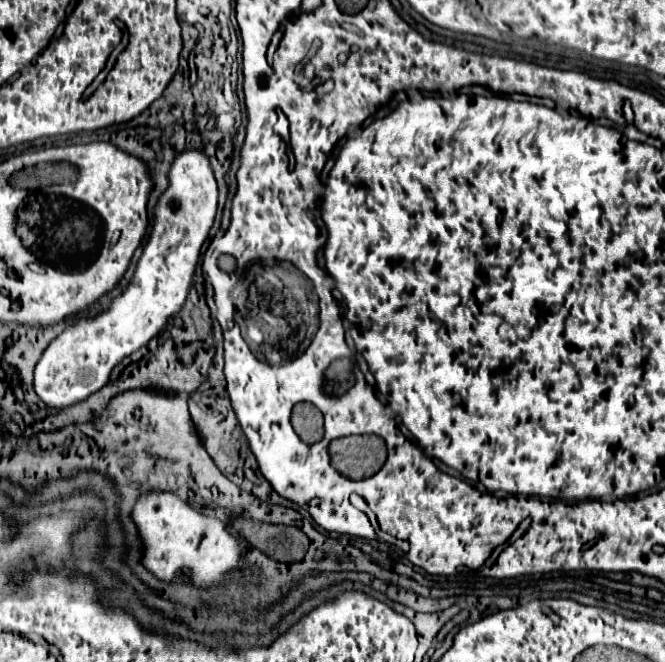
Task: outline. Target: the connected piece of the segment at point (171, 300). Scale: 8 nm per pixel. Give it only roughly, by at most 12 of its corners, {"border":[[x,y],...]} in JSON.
{"border":[[180,152],[134,276],[44,350],[34,392],[66,408],[180,312],[218,208]]}

